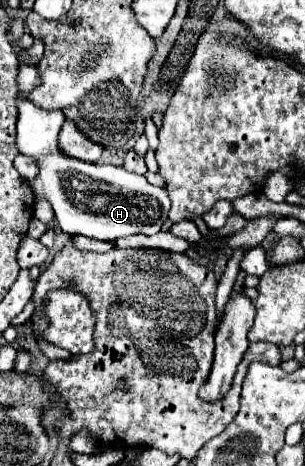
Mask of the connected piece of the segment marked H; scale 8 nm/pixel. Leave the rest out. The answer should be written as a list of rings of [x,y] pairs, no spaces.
[[[20,61],[16,73],[16,145],[22,155],[28,155],[38,163],[38,175],[28,181],[34,197],[46,199],[52,205],[60,229],[68,235],[86,235],[100,241],[114,241],[134,233],[158,233],[162,223],[168,219],[168,211],[154,203],[170,203],[166,189],[148,183],[144,175],[124,171],[122,167],[66,157],[66,153],[58,149],[58,133],[66,121],[64,113],[58,109],[42,109],[28,99],[30,89],[36,89],[40,81],[42,79],[38,73],[38,65]]]

